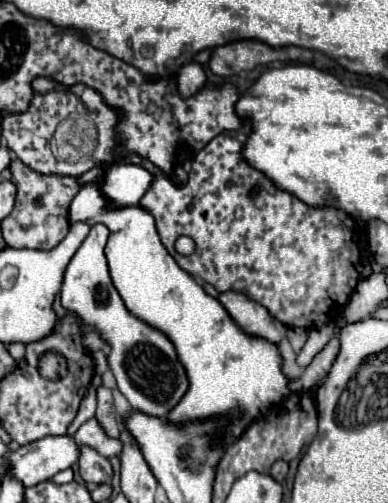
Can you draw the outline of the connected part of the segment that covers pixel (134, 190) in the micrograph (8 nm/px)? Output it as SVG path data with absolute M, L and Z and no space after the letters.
M111 163L105 171L103 193L117 207L137 205L153 185L153 175L135 163Z

